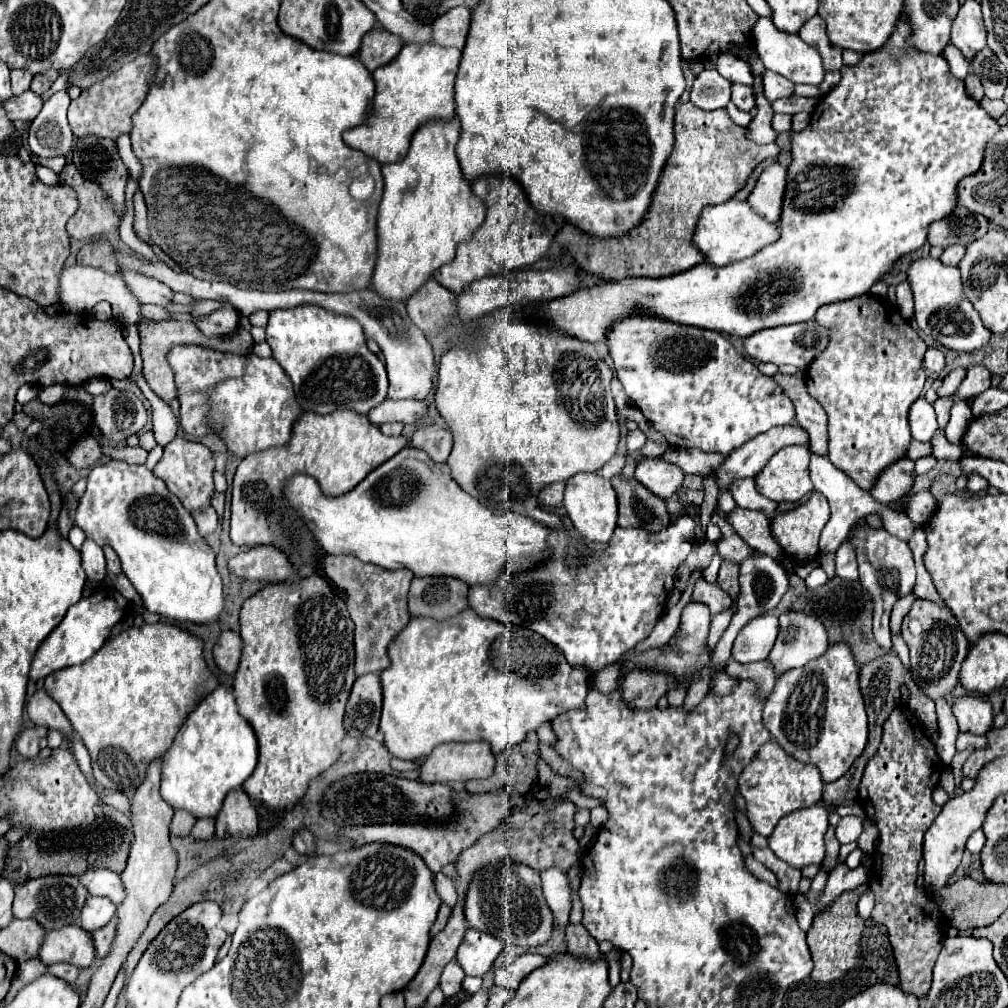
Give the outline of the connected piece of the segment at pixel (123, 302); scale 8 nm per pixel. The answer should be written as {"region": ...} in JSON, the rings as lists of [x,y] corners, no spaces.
{"region":[[[70,266],[64,268],[62,276],[60,276],[60,304],[64,306],[66,312],[74,312],[74,314],[84,314],[90,312],[94,304],[106,300],[108,304],[112,304],[112,312],[114,312],[114,320],[128,326],[128,324],[136,324],[142,320],[140,314],[140,302],[138,298],[128,290],[124,278],[120,272],[116,274],[108,274],[100,268],[88,268],[88,266]]]}

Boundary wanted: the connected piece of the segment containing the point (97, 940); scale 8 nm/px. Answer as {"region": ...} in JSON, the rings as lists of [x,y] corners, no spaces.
{"region":[[[118,918],[110,920],[102,930],[96,930],[92,936],[94,936],[94,944],[96,944],[96,950],[98,950],[98,958],[104,958],[110,948],[112,948],[112,942],[114,942],[114,936],[116,936],[116,924],[118,924]]]}

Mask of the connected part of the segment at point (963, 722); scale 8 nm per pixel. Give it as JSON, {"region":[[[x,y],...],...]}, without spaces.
{"region":[[[960,696],[952,700],[952,714],[958,720],[958,728],[960,732],[968,732],[968,734],[986,734],[992,728],[992,706],[988,700],[984,700],[982,696]]]}

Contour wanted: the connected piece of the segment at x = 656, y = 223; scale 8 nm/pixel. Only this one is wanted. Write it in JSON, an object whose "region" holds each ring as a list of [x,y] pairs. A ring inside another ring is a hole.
{"region":[[[692,102],[678,104],[676,116],[674,116],[674,150],[664,164],[664,172],[660,174],[658,186],[652,194],[652,204],[650,204],[648,212],[644,214],[642,222],[636,228],[632,228],[630,232],[626,232],[622,236],[612,236],[612,238],[598,238],[598,236],[578,230],[570,222],[562,222],[562,228],[556,232],[554,242],[558,246],[562,246],[562,250],[566,254],[570,254],[582,270],[586,270],[588,274],[598,276],[602,280],[622,280],[622,278],[638,278],[638,276],[662,278],[662,276],[672,276],[672,274],[678,274],[682,270],[688,270],[688,268],[700,264],[702,256],[698,256],[698,252],[694,250],[690,236],[696,228],[696,220],[698,220],[702,208],[712,206],[712,204],[722,204],[724,200],[732,198],[744,186],[744,182],[748,180],[748,176],[756,164],[760,164],[766,158],[776,158],[780,152],[780,148],[776,144],[766,144],[766,146],[752,144],[752,140],[748,140],[744,136],[744,132],[746,130],[742,126],[736,126],[730,120],[726,108],[702,110],[702,108],[694,106]]]}

